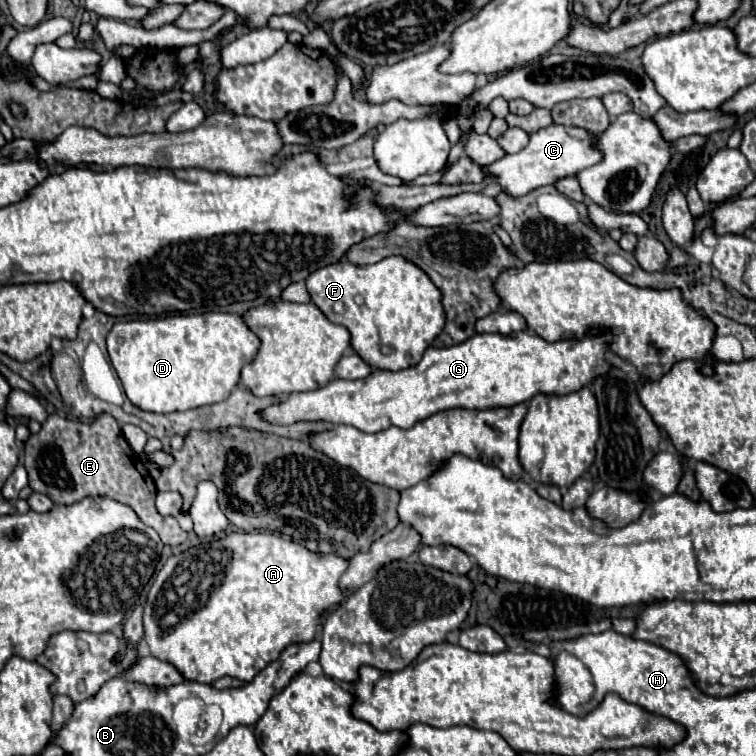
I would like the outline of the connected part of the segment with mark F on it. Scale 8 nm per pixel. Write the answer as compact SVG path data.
M390 256L372 266L356 266L350 262L338 262L306 278L306 288L312 302L336 324L342 324L350 332L352 350L370 364L370 368L382 370L402 370L418 364L422 352L432 344L432 340L442 332L446 316L440 304L440 290L432 280L412 262L402 256Z

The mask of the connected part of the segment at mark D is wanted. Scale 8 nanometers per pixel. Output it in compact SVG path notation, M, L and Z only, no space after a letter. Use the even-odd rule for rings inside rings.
M209 311L116 322L106 346L128 400L140 410L166 414L222 402L236 388L242 366L256 356L260 340L238 314Z

